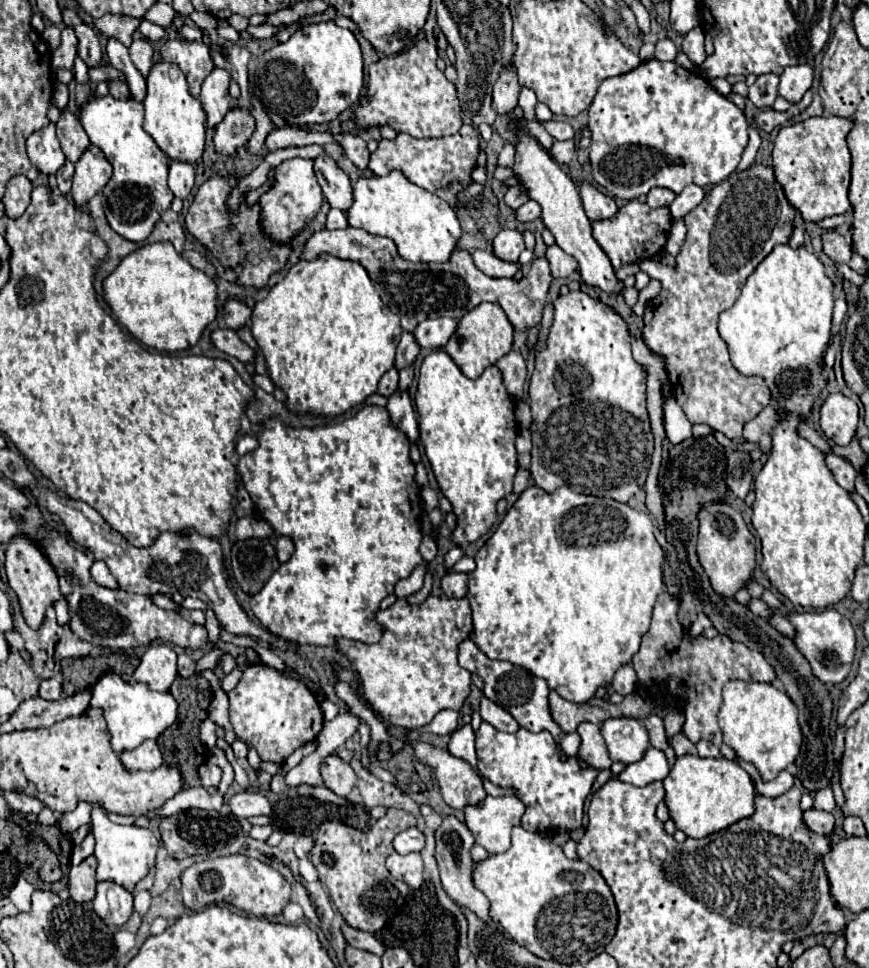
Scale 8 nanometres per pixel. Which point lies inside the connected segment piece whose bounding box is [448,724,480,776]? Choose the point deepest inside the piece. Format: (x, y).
(462, 744)

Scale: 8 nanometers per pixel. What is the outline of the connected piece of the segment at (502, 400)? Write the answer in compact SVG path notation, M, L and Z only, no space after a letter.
M436 350L428 354L420 366L418 392L414 396L414 402L418 412L418 424L420 424L420 440L424 444L426 456L432 464L432 470L442 494L450 500L454 514L458 518L458 524L452 530L450 540L458 546L476 542L478 538L488 534L490 528L498 522L496 504L498 500L508 498L512 494L512 482L518 472L516 448L514 448L514 440L516 440L514 402L506 392L502 374L496 366L488 366L480 378L470 380L462 374L462 370L456 366L456 362L450 358L448 352Z

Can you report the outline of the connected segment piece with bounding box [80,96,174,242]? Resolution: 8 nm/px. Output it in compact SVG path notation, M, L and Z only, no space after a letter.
M94 98L82 106L80 122L90 144L100 148L106 160L114 166L114 174L102 190L102 204L112 230L126 240L144 242L160 222L162 212L168 210L174 200L174 194L168 188L168 158L142 128L144 106L134 98Z

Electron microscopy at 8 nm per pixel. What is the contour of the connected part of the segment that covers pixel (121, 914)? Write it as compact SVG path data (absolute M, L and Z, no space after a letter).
M98 882L96 898L92 902L94 902L96 914L108 926L116 926L116 928L124 926L134 910L130 892L112 882Z

